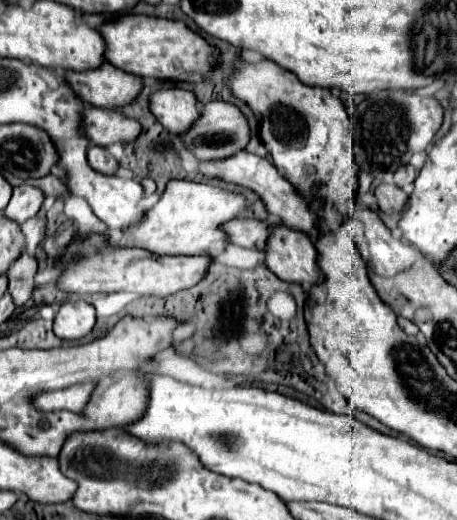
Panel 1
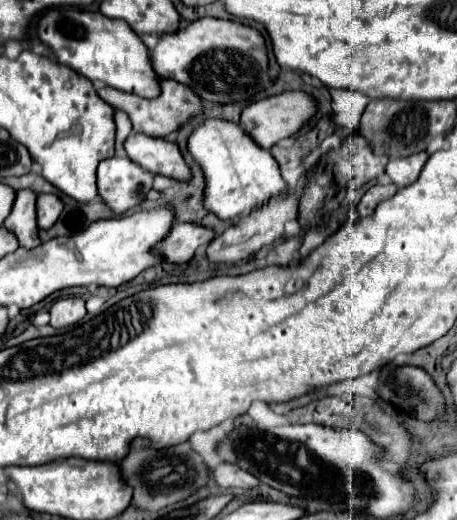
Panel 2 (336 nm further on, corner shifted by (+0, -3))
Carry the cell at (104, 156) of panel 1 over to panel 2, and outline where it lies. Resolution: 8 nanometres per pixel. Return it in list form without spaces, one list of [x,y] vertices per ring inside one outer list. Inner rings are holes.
[[[113,156],[97,168],[97,190],[113,214],[125,214],[145,202],[145,194],[153,190],[153,174],[127,156]]]

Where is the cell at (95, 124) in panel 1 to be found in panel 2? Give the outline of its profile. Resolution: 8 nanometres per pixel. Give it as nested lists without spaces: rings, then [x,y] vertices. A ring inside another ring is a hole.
[[[131,132],[125,140],[125,152],[133,162],[151,174],[163,174],[179,182],[191,180],[191,168],[175,142]]]

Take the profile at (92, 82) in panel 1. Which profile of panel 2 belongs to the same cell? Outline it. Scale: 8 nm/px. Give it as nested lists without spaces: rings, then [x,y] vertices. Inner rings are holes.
[[[161,80],[161,88],[163,92],[153,98],[153,100],[145,100],[145,98],[139,98],[135,94],[127,94],[127,92],[121,92],[121,90],[115,90],[115,88],[99,88],[99,96],[111,104],[113,108],[119,108],[123,112],[127,112],[131,124],[133,124],[133,132],[137,134],[145,134],[145,136],[153,136],[153,138],[165,138],[169,136],[171,132],[179,130],[187,120],[191,120],[193,116],[201,114],[203,112],[203,104],[201,104],[201,98],[185,84],[179,84],[177,80]]]

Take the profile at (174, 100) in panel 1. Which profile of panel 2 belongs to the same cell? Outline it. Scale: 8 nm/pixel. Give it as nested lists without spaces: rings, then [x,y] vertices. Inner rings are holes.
[[[205,120],[189,136],[189,152],[199,162],[205,172],[205,206],[223,220],[245,216],[253,208],[265,204],[273,196],[285,190],[285,180],[281,178],[275,158],[263,150],[251,136],[233,122],[225,120]]]

